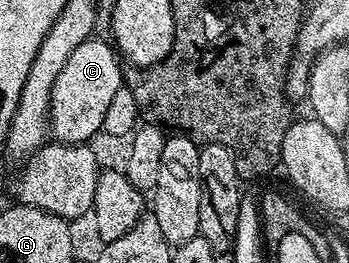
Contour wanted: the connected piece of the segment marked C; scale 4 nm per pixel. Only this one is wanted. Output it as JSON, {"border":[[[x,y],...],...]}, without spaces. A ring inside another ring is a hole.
{"border":[[[89,39],[74,47],[70,59],[66,59],[66,65],[58,71],[58,79],[54,79],[48,123],[51,136],[57,142],[66,145],[91,142],[91,137],[103,130],[110,102],[122,88],[122,61],[117,50],[107,40],[96,40]]]}

